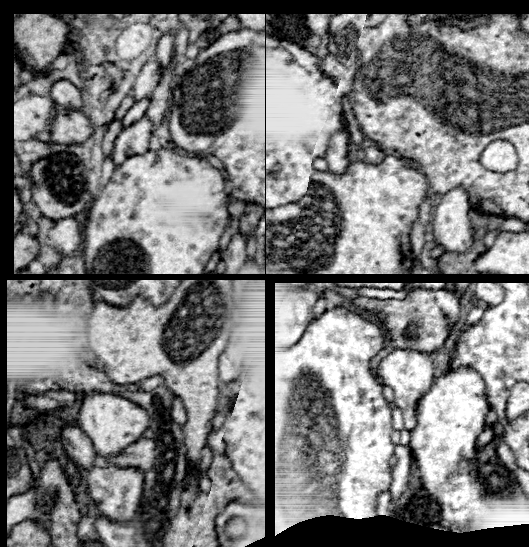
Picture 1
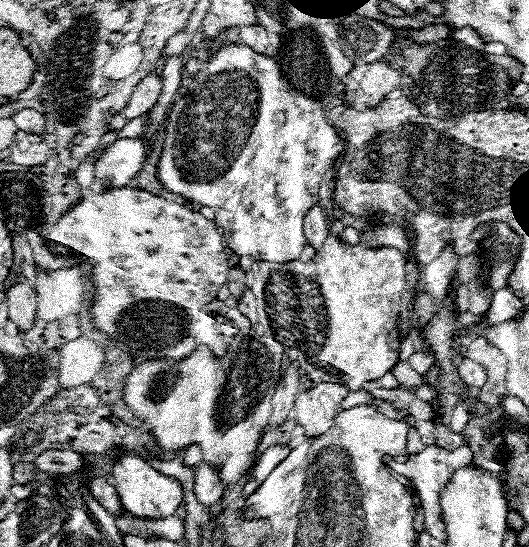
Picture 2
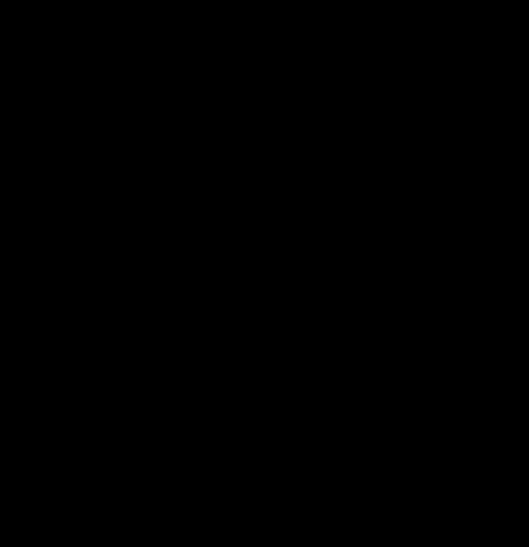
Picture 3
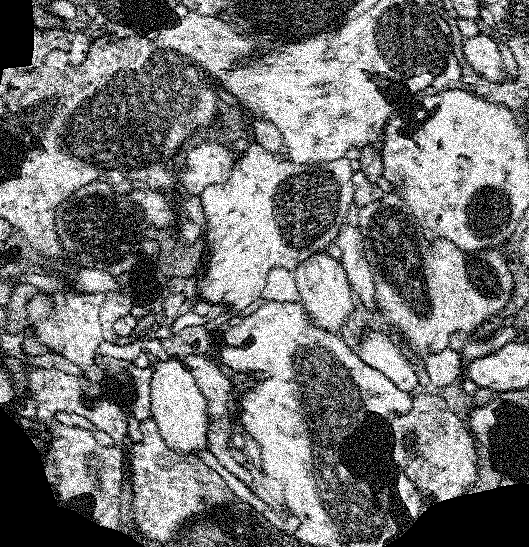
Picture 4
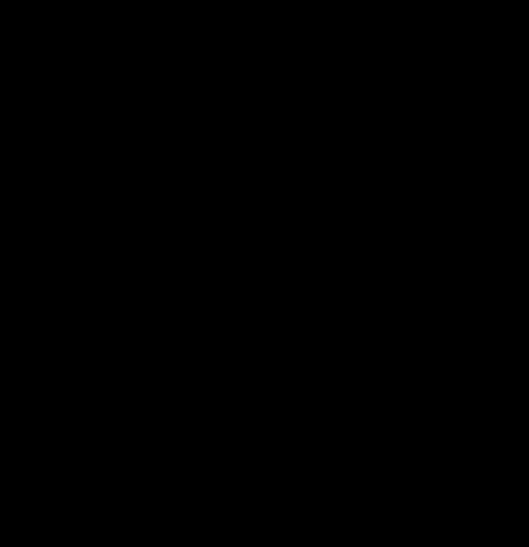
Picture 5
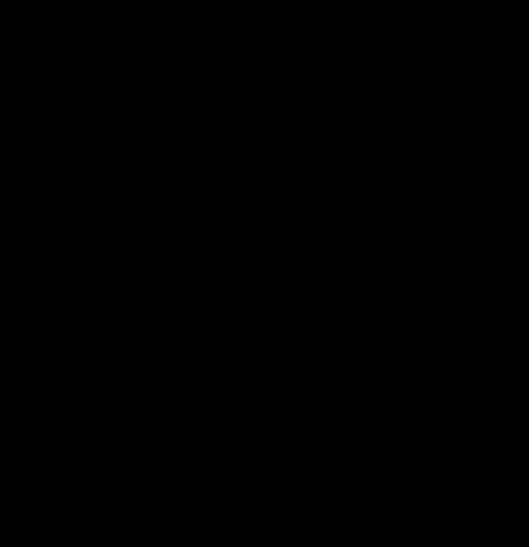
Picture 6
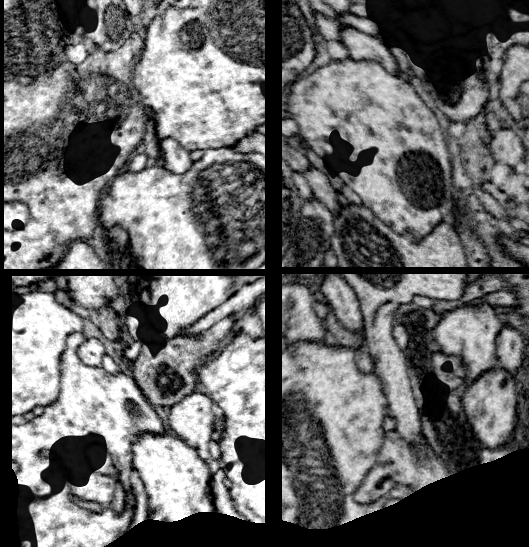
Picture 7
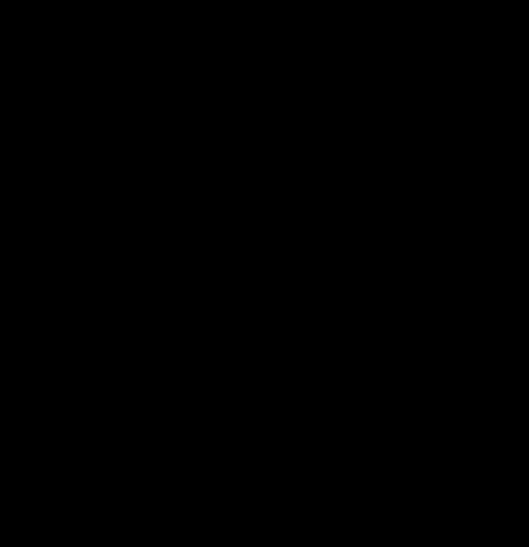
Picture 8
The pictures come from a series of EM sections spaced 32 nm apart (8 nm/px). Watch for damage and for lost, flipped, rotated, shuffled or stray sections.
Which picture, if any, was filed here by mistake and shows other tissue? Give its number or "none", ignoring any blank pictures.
none

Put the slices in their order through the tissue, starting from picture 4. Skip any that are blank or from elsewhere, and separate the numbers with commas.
4, 2, 1, 7

